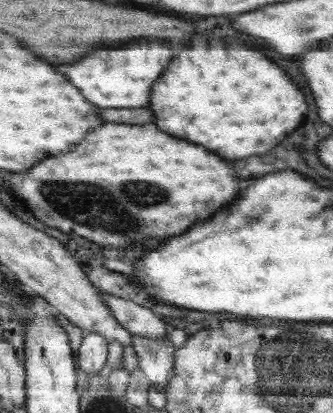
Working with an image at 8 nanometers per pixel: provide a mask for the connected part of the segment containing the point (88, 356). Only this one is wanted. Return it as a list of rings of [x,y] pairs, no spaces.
[[[95,331],[84,333],[78,351],[74,351],[78,369],[90,375],[98,375],[106,363],[107,343],[107,339]]]

